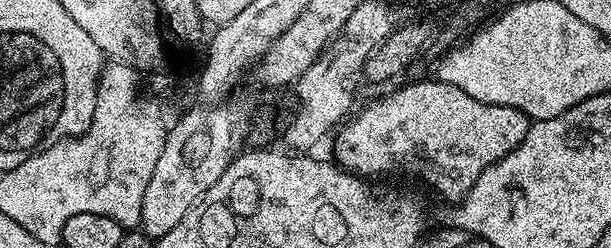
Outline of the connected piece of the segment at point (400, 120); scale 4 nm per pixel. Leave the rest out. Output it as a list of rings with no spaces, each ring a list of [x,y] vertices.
[[[437,79],[414,81],[360,109],[337,130],[333,160],[341,168],[367,179],[374,179],[377,173],[403,173],[406,177],[415,177],[449,203],[461,201],[487,167],[522,142],[532,124],[516,107],[480,103],[480,99],[472,99],[468,91],[460,91],[460,87]]]

